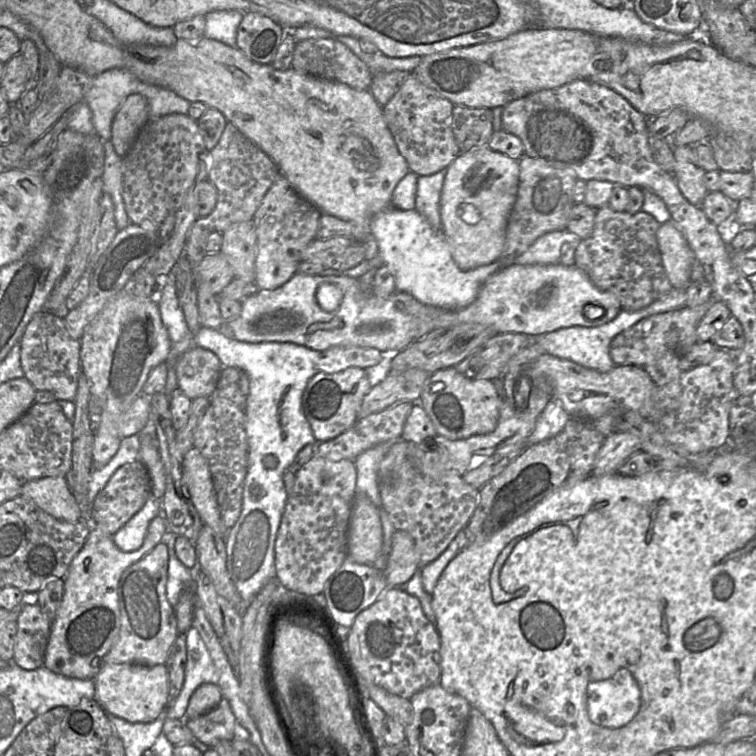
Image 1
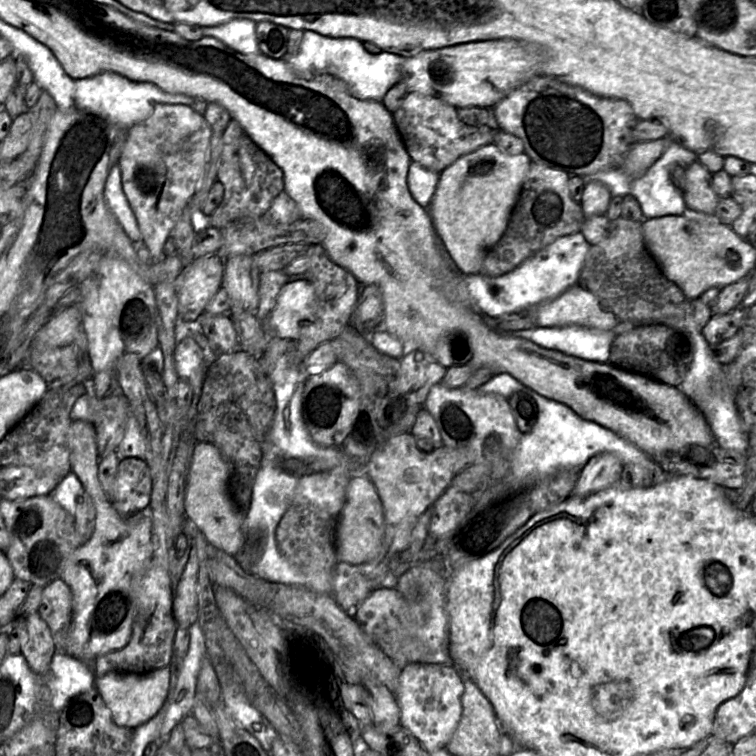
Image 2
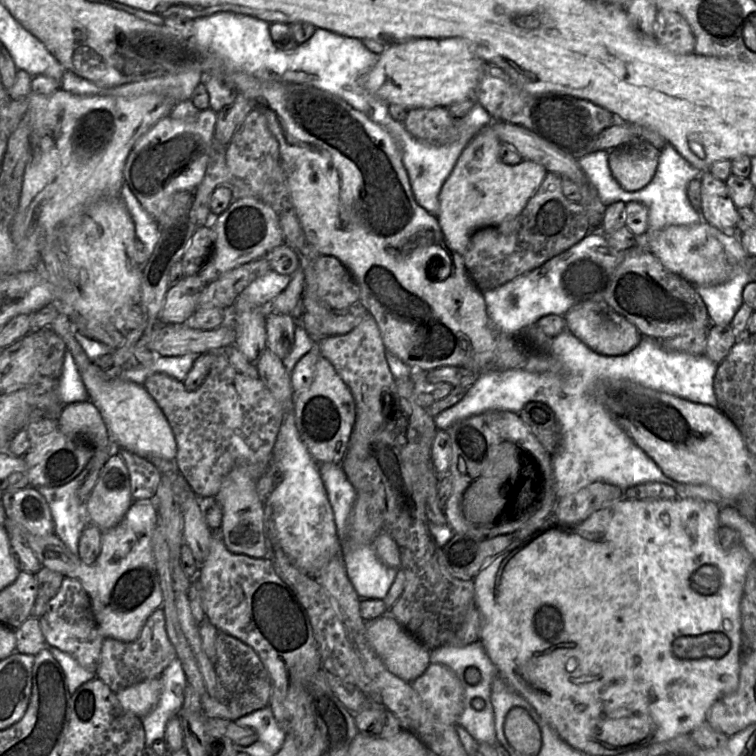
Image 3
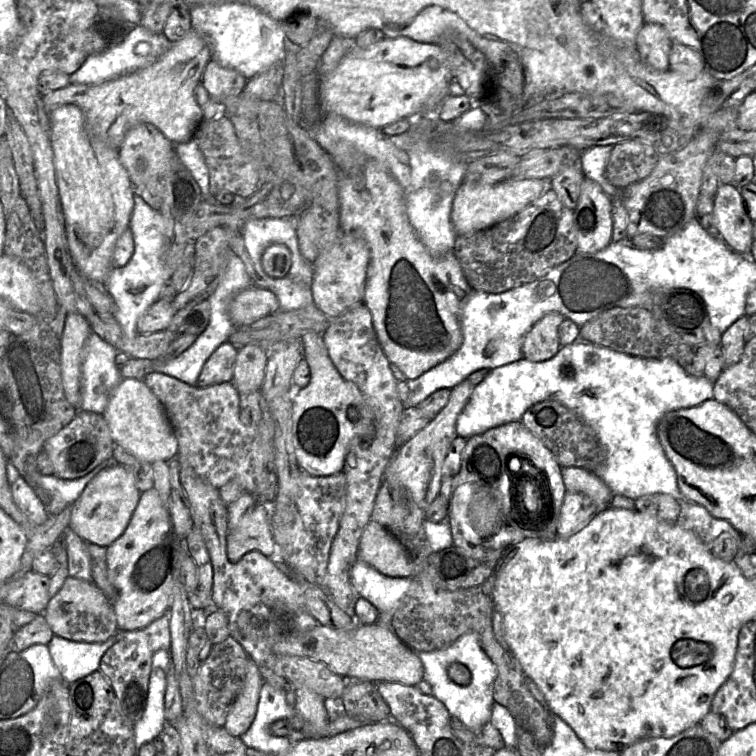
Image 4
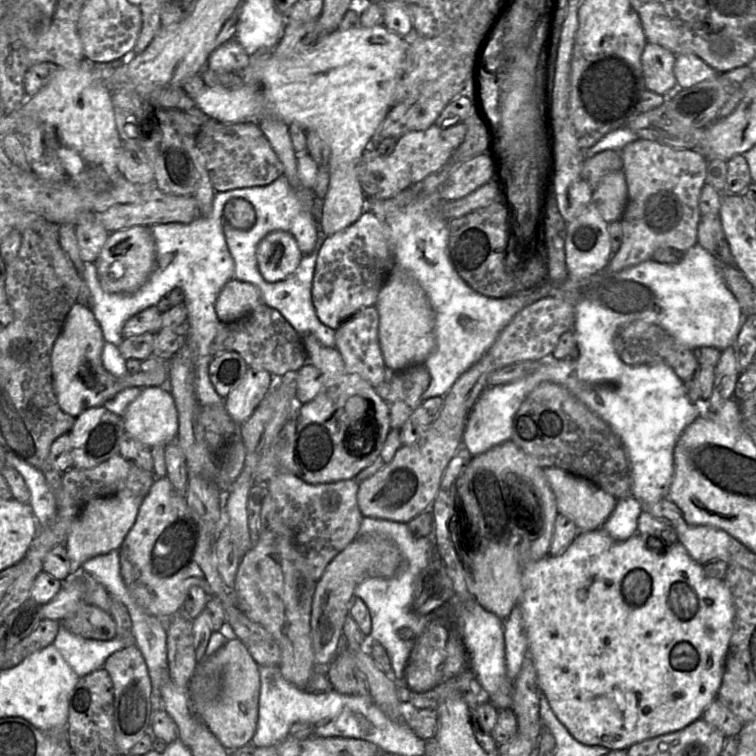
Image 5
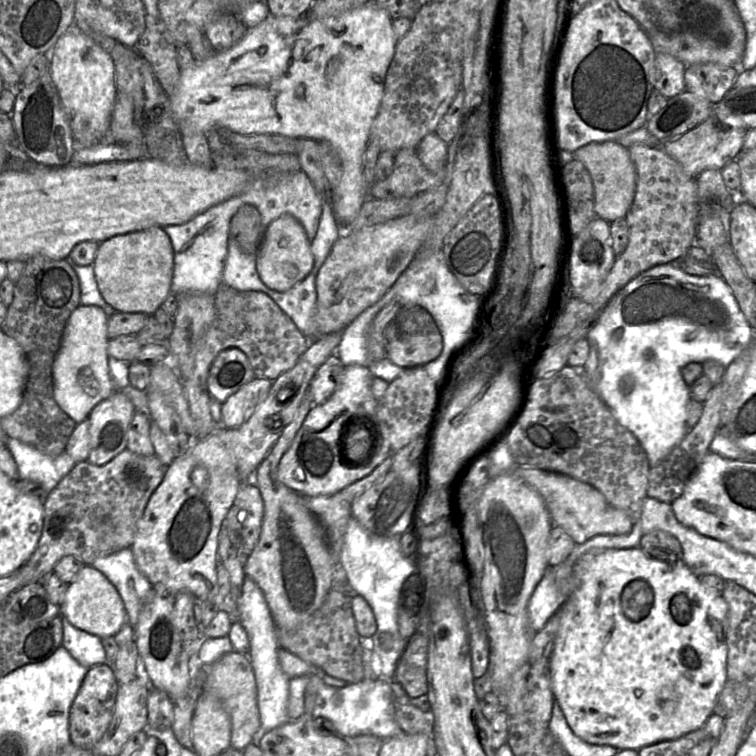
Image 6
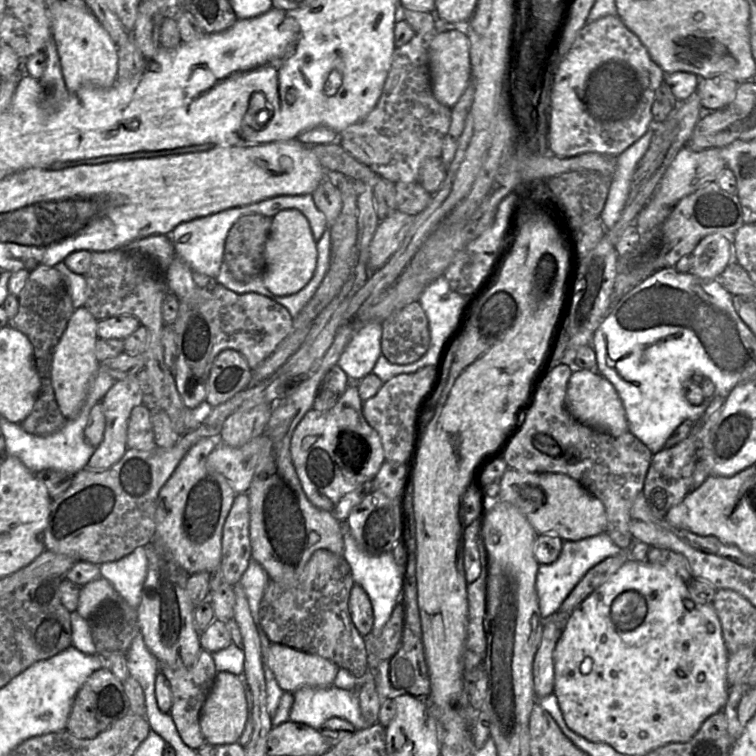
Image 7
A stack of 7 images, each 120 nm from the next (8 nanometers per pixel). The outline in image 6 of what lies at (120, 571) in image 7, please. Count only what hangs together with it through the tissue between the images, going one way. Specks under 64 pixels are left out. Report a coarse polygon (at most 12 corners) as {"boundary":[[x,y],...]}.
{"boundary":[[130,548],[90,564],[121,596],[127,625],[135,628],[152,586]]}

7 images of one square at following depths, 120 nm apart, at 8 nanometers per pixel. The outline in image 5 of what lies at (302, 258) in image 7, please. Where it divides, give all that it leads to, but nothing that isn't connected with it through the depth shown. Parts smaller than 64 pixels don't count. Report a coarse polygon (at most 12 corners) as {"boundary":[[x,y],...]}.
{"boundary":[[277,230],[257,247],[267,282],[280,282],[300,265],[294,236]]}

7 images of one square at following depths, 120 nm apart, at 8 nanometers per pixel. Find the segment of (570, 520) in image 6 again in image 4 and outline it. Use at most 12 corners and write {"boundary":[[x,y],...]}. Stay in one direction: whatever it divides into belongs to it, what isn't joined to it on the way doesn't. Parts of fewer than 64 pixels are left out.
{"boundary":[[562,467],[567,492],[589,497],[597,512],[613,493],[594,473]]}

